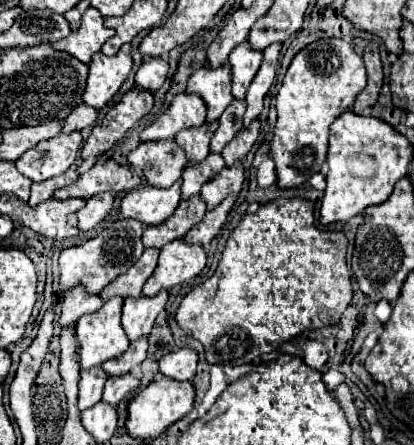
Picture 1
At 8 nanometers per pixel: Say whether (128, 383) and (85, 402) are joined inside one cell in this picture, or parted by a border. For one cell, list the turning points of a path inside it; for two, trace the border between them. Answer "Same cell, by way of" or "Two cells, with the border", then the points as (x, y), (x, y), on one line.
Two cells, with the border (101, 400), (102, 393), (109, 376)

